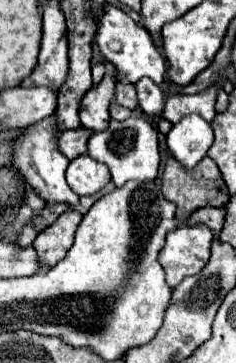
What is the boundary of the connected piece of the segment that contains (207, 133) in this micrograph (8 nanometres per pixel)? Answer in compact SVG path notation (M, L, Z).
M187 115L167 133L167 147L173 157L185 167L193 169L213 145L211 123L197 115Z

